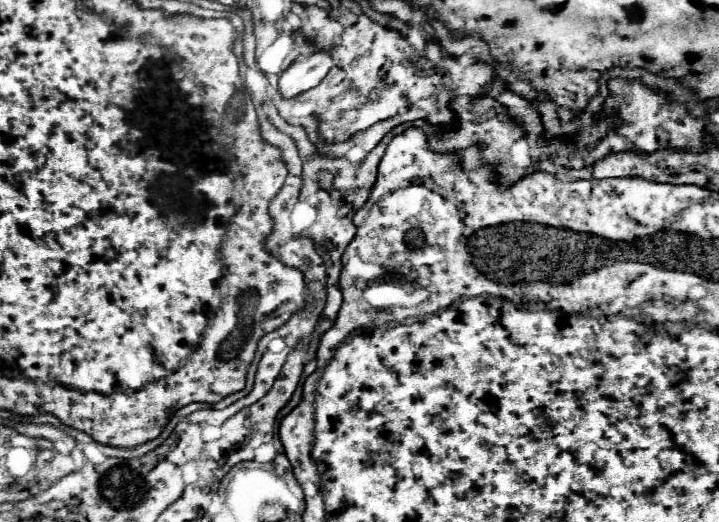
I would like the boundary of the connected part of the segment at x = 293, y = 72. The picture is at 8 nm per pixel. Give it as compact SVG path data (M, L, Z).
M315 51L309 57L295 59L279 79L279 91L283 97L295 97L315 87L331 69L333 59L327 51Z

